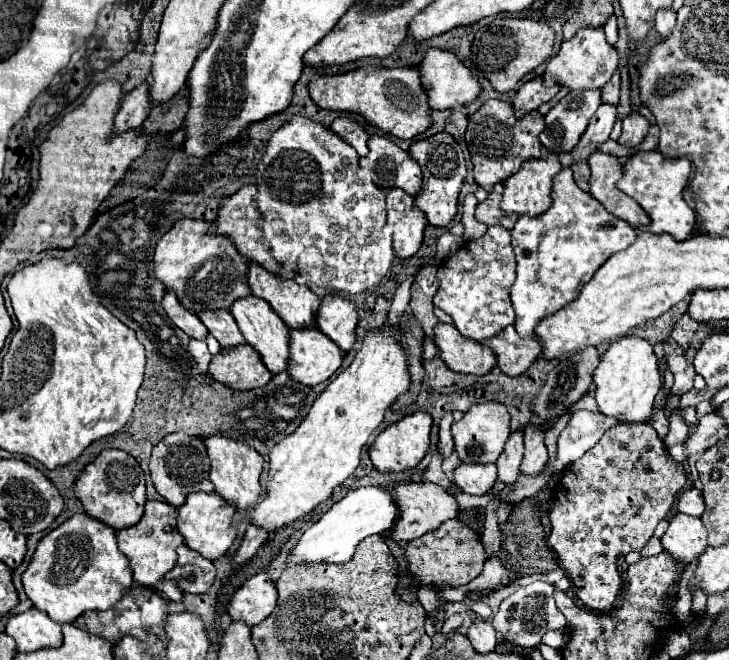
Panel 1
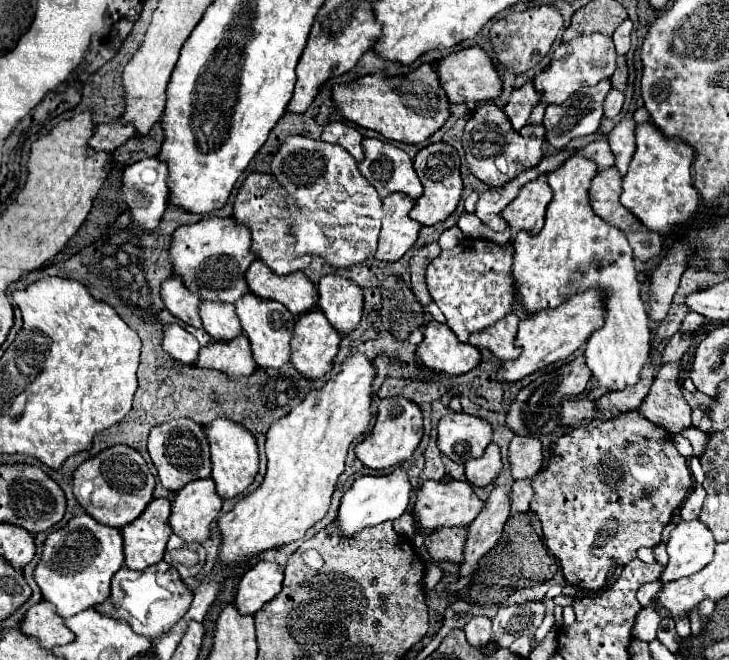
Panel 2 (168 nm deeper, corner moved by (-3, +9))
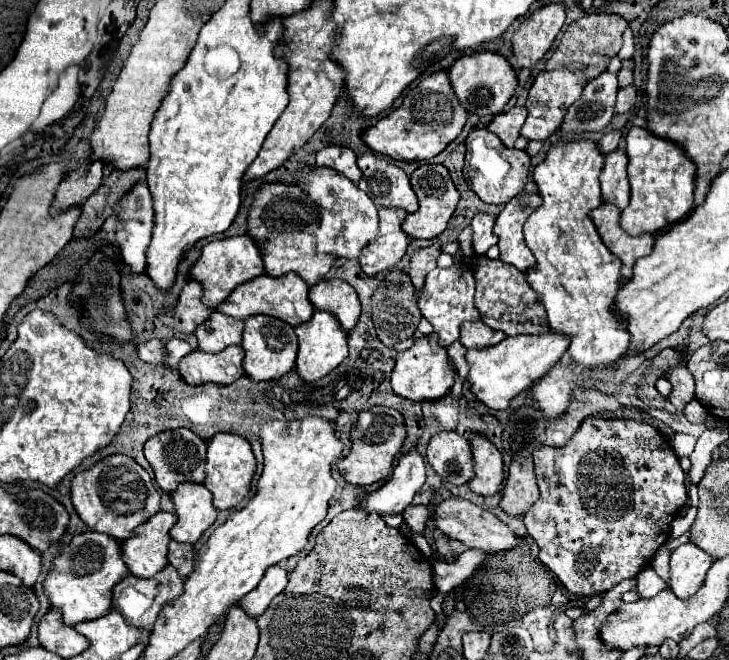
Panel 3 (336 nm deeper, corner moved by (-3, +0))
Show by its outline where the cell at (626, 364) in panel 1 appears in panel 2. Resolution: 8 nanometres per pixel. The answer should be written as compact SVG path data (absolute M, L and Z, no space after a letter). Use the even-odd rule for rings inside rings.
M571 155L559 169L551 171L547 175L547 183L553 191L553 199L547 205L545 211L545 225L537 237L529 237L527 233L519 233L513 243L513 277L519 287L521 303L527 307L529 313L535 313L537 309L555 309L569 297L583 293L587 289L599 289L605 297L605 323L601 329L593 331L585 345L585 363L591 369L593 377L601 387L619 391L627 385L633 385L639 381L639 371L645 363L645 359L651 353L651 329L649 329L649 315L641 301L641 285L637 281L637 269L633 261L633 251L627 243L627 237L613 229L611 225L605 225L601 217L597 217L589 203L589 187L591 179L597 175L595 161L583 157L583 155Z

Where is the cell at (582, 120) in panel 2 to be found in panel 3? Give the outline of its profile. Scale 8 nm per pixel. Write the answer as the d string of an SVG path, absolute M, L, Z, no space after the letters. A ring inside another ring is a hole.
M603 72L601 76L593 78L583 96L569 106L559 132L579 136L583 132L599 132L603 130L613 118L613 104L617 96L617 76L611 72Z

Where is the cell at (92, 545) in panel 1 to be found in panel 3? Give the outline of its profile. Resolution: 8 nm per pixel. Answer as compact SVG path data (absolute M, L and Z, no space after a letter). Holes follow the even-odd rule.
M85 530L81 534L75 534L71 544L65 546L53 560L51 572L43 582L43 590L51 606L63 614L63 622L75 626L77 622L105 616L111 610L113 586L127 574L129 570L121 558L119 542L109 534Z

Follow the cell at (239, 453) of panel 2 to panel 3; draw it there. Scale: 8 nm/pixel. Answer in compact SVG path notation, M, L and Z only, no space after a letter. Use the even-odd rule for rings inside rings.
M219 432L215 434L213 440L207 444L207 466L205 466L205 486L213 494L213 506L217 510L229 510L235 508L251 488L251 480L257 468L257 460L253 456L251 444L239 436L239 434L229 434L229 432Z

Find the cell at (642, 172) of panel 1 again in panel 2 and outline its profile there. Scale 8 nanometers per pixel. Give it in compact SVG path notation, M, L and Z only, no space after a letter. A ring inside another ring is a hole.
M653 123L637 125L635 143L637 149L623 179L621 205L627 207L647 229L671 233L685 223L699 205L699 195L691 181L693 149L679 139L667 139Z

